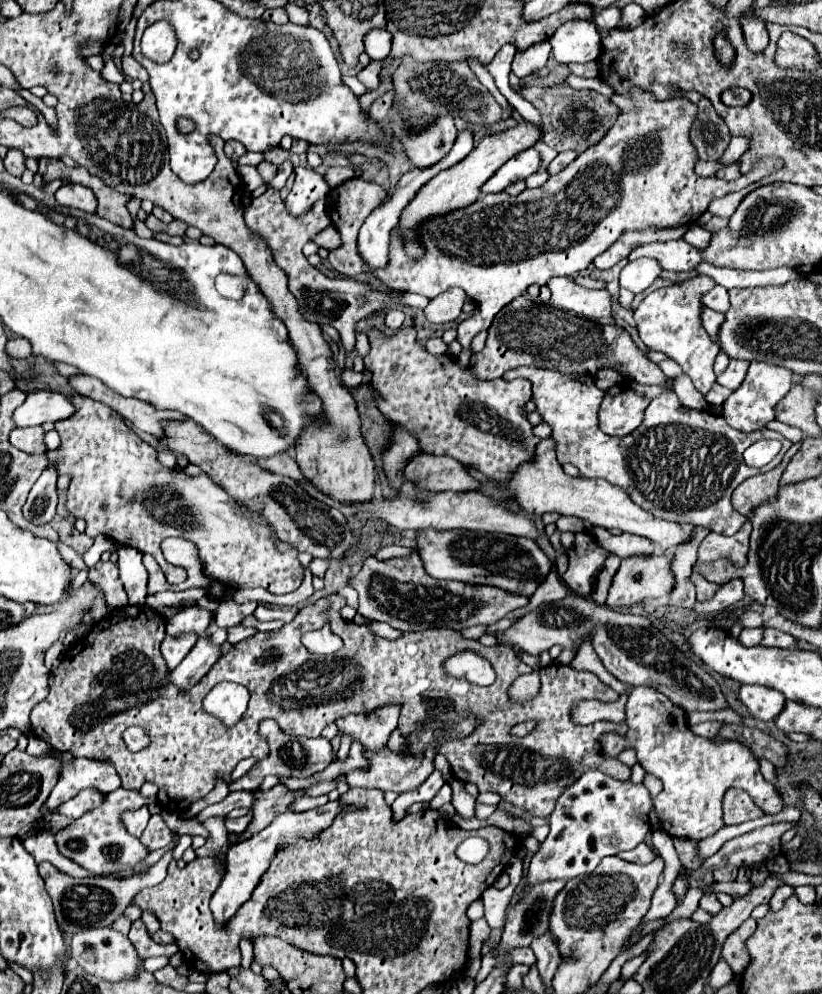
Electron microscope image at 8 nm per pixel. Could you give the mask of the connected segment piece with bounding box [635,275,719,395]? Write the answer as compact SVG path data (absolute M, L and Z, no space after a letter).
M695 275L693 279L687 279L679 285L663 287L653 293L649 293L641 307L635 309L635 321L639 327L639 337L651 351L661 351L667 357L671 357L683 373L687 373L693 379L693 385L699 393L707 393L711 385L715 383L713 373L713 361L719 353L719 345L707 335L707 331L701 325L701 295L715 287L715 281L707 275Z

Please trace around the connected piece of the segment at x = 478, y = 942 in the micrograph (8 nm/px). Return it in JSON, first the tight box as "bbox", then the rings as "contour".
{"bbox":[469,919,491,959],"contour":[[[479,919],[479,921],[473,921],[471,923],[471,939],[469,939],[469,957],[471,959],[477,959],[479,953],[483,951],[483,945],[489,941],[489,933],[491,929],[487,927],[487,921],[485,919]]]}

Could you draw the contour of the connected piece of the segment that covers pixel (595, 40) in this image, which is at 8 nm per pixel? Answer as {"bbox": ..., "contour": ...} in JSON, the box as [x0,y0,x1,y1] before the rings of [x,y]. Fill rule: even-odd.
{"bbox":[549,19,601,63],"contour":[[[591,19],[567,21],[549,39],[557,63],[589,63],[601,55],[601,37]]]}

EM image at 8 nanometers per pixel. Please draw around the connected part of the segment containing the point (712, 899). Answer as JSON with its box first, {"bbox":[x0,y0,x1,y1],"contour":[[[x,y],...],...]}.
{"bbox":[701,895,723,915],"contour":[[[705,895],[705,897],[701,899],[701,909],[705,909],[705,911],[711,913],[711,915],[717,915],[717,913],[723,909],[723,905],[717,901],[715,895]]]}

